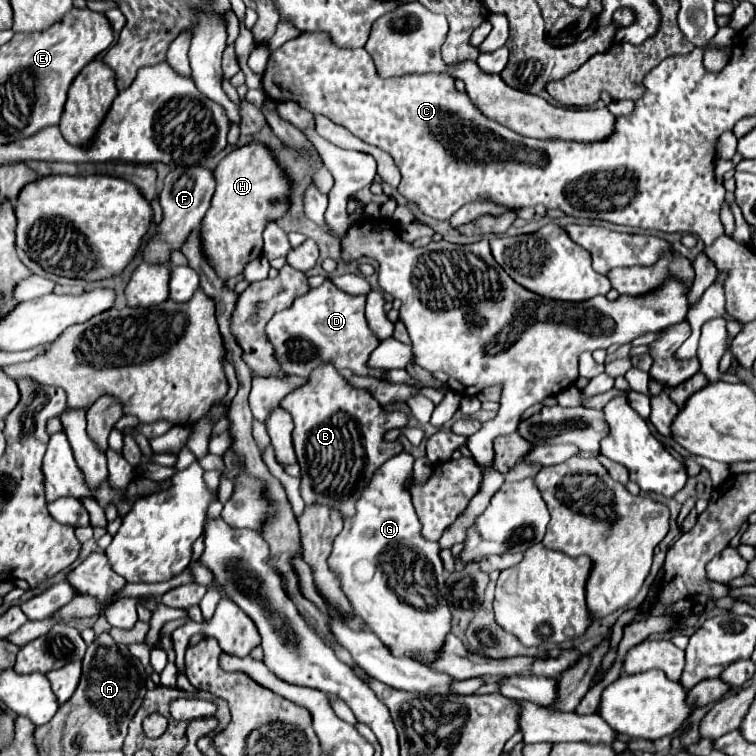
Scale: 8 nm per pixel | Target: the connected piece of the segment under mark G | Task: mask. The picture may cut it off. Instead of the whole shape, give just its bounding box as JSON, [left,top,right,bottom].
[327,453,451,661]

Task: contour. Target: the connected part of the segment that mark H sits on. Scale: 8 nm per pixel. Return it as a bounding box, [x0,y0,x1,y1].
[201,143,289,281]

